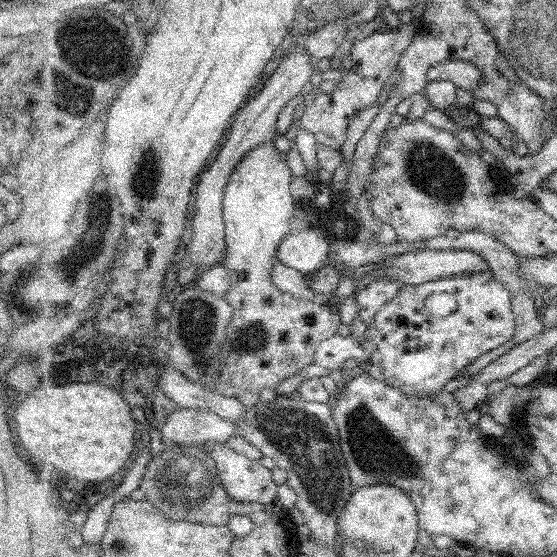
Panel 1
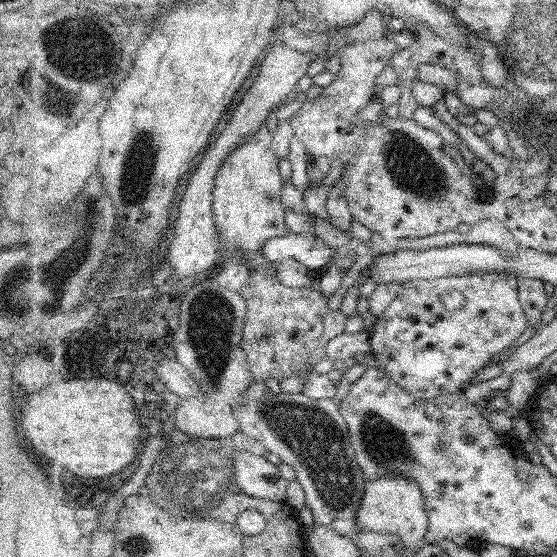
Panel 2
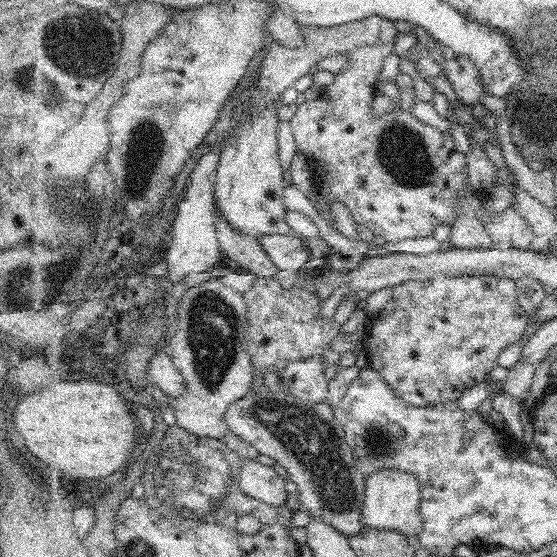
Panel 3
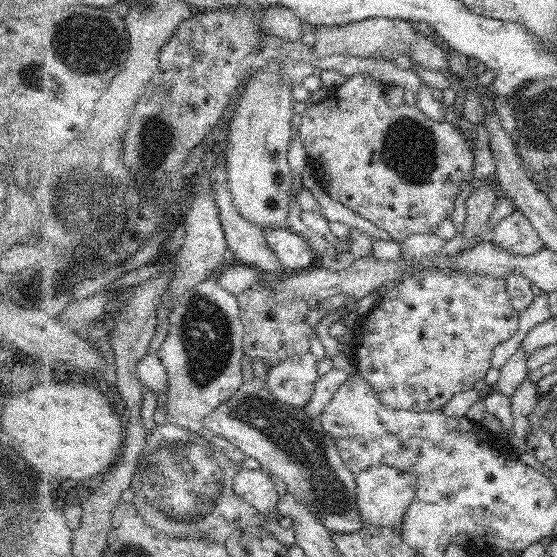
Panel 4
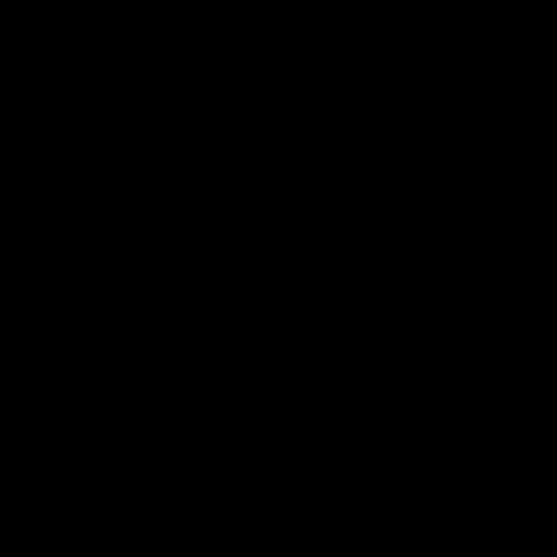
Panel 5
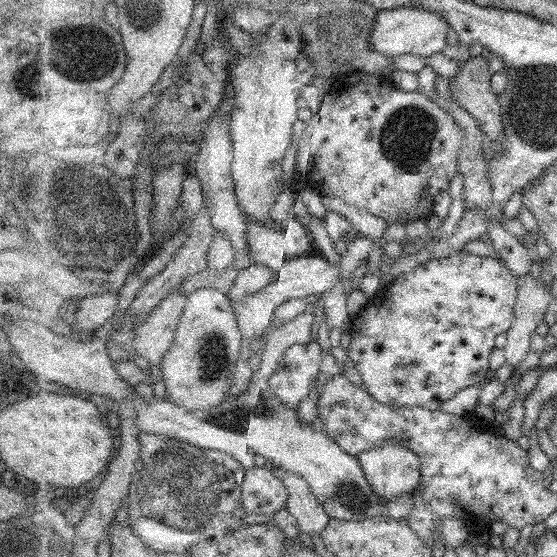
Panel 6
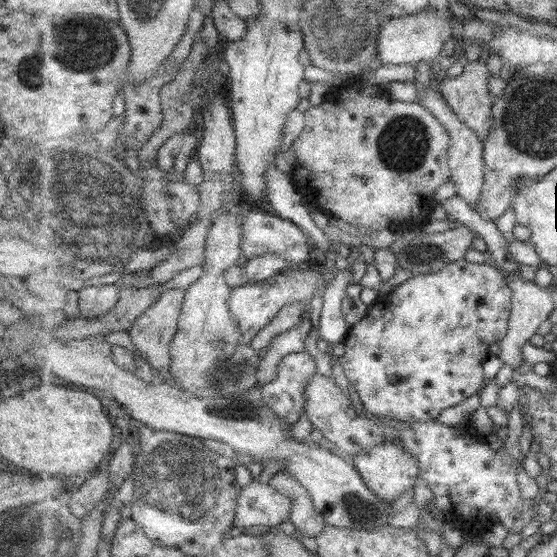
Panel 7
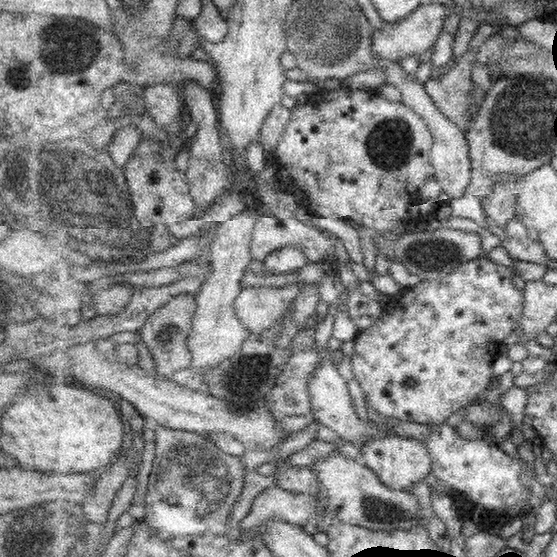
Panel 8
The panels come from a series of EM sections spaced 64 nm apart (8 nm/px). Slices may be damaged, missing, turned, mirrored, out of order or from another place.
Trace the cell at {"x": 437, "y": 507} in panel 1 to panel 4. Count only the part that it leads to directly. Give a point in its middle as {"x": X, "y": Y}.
{"x": 468, "y": 495}

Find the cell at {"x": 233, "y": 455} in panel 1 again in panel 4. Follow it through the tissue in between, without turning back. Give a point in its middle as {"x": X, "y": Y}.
{"x": 258, "y": 491}

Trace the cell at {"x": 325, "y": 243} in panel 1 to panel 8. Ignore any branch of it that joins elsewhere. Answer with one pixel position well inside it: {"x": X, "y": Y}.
{"x": 275, "y": 230}

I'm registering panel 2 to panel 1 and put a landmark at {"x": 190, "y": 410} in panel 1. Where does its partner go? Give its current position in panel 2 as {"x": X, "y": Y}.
{"x": 201, "y": 406}

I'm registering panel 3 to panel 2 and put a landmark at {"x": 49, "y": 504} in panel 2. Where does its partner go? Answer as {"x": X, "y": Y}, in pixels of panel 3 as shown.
{"x": 47, "y": 506}

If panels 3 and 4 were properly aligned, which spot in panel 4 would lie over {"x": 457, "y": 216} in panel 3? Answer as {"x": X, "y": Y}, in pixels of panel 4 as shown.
{"x": 466, "y": 214}

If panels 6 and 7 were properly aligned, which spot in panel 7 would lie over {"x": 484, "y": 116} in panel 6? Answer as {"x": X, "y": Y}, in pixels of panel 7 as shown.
{"x": 482, "y": 125}

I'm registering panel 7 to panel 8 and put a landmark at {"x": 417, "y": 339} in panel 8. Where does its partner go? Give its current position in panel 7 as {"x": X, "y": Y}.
{"x": 405, "y": 340}

